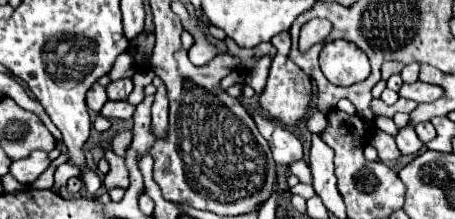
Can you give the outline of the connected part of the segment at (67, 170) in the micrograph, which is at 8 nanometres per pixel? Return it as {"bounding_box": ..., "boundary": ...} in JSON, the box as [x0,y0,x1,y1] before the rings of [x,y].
{"bounding_box":[53,163,81,189],"boundary":[[[63,163],[63,165],[59,165],[57,171],[55,171],[55,185],[53,185],[53,189],[55,189],[55,187],[63,187],[63,185],[67,183],[67,179],[77,177],[79,171],[81,171],[81,169],[79,169],[77,165],[71,165],[71,163]]]}

